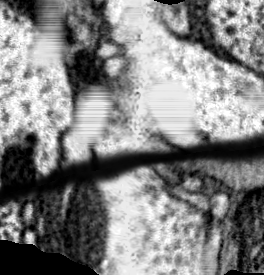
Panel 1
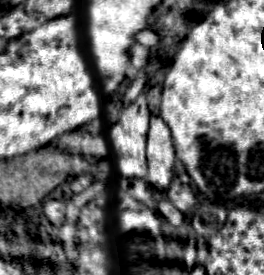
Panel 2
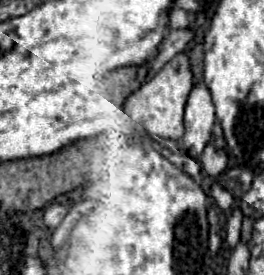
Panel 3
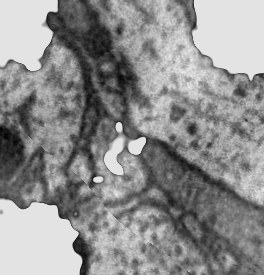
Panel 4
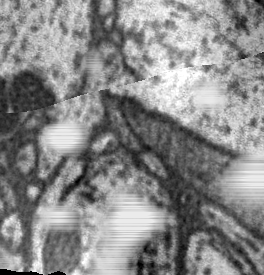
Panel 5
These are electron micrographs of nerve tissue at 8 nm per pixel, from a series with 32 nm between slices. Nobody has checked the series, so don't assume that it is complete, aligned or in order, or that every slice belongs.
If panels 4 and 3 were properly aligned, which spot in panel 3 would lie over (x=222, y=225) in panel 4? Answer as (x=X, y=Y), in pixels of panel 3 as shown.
(x=68, y=181)

